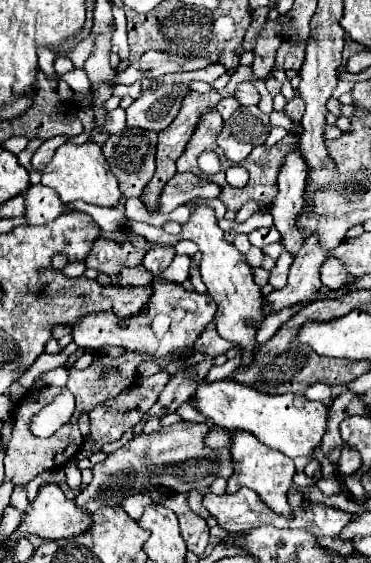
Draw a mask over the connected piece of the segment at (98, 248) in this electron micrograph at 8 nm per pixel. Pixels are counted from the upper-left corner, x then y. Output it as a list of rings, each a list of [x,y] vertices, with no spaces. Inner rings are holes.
[[[98,238],[90,256],[86,258],[86,268],[94,268],[108,276],[118,276],[124,268],[138,266],[144,254],[144,250],[138,250],[132,244],[118,244],[110,238]]]

